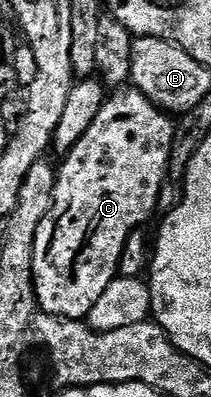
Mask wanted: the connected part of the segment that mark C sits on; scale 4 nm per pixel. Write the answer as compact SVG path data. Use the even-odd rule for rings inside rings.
M128 90L117 91L105 99L102 110L98 110L98 118L90 122L90 130L86 130L86 134L82 134L82 138L78 138L76 145L63 157L64 165L62 163L59 165L54 190L54 206L50 214L46 214L46 218L38 226L38 238L34 244L34 286L36 287L36 303L41 313L63 317L65 320L83 321L90 314L90 310L94 310L94 302L102 298L106 286L110 286L110 282L116 280L120 271L120 259L123 251L126 250L128 239L132 237L133 232L143 229L145 227L143 224L160 208L160 195L168 180L168 163L178 135L178 124L175 124L172 121L175 119L155 104L149 96L144 96L139 90L124 91Z

